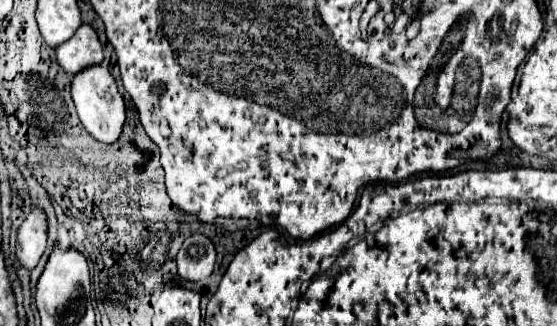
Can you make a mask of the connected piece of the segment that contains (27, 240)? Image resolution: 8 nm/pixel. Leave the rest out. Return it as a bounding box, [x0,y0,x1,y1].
[17,208,47,270]

